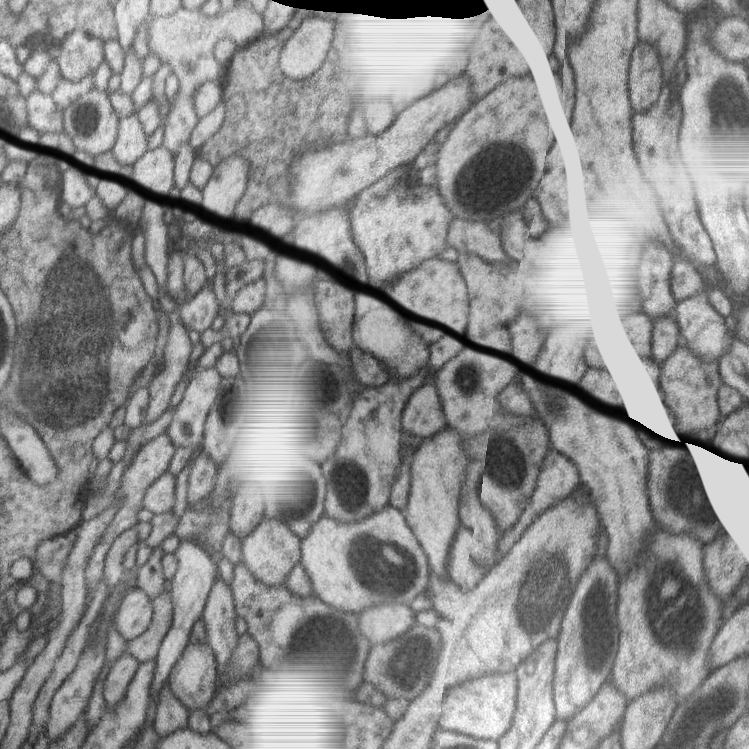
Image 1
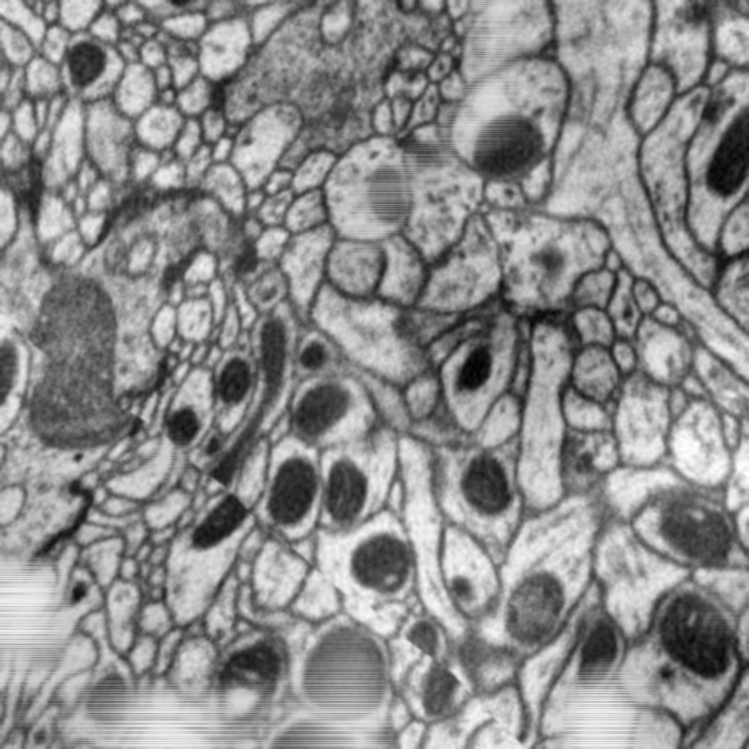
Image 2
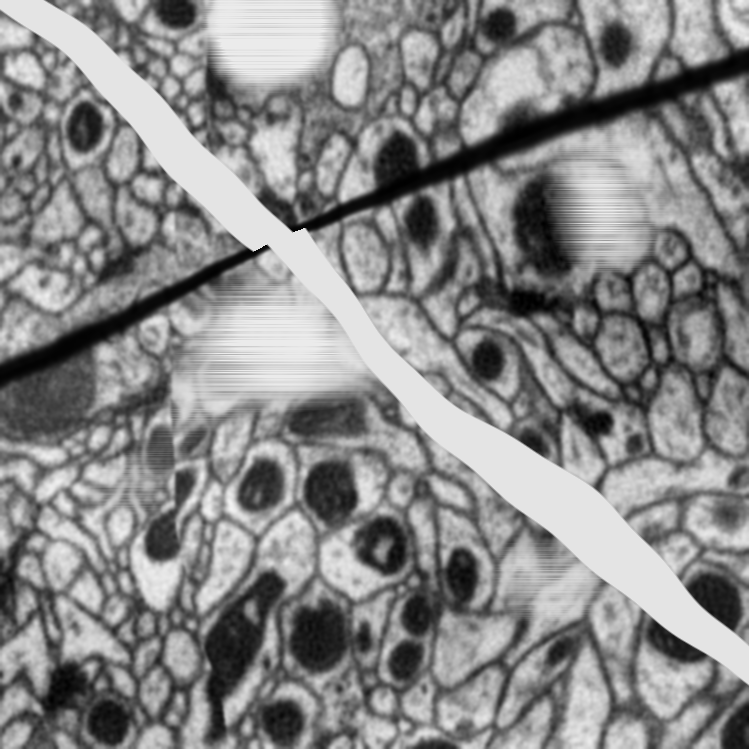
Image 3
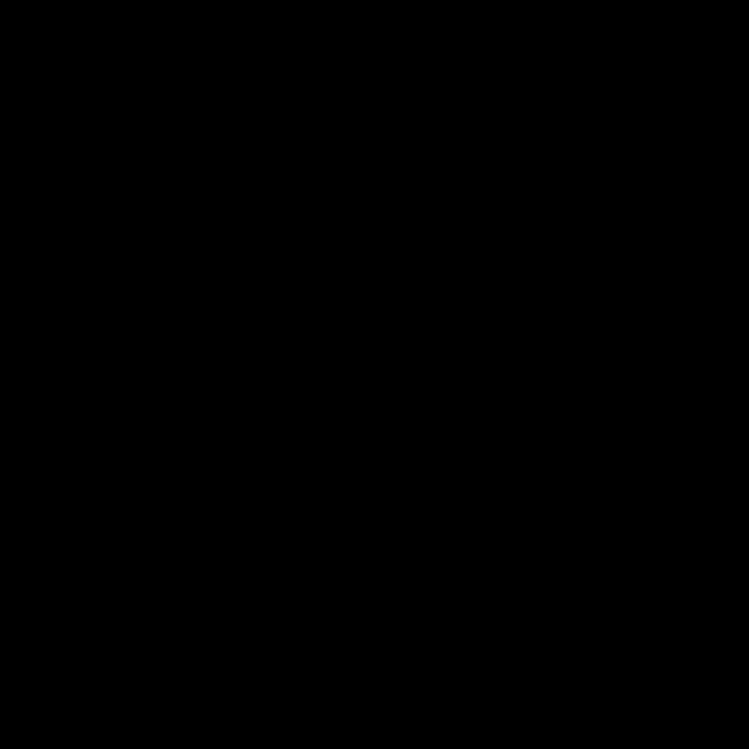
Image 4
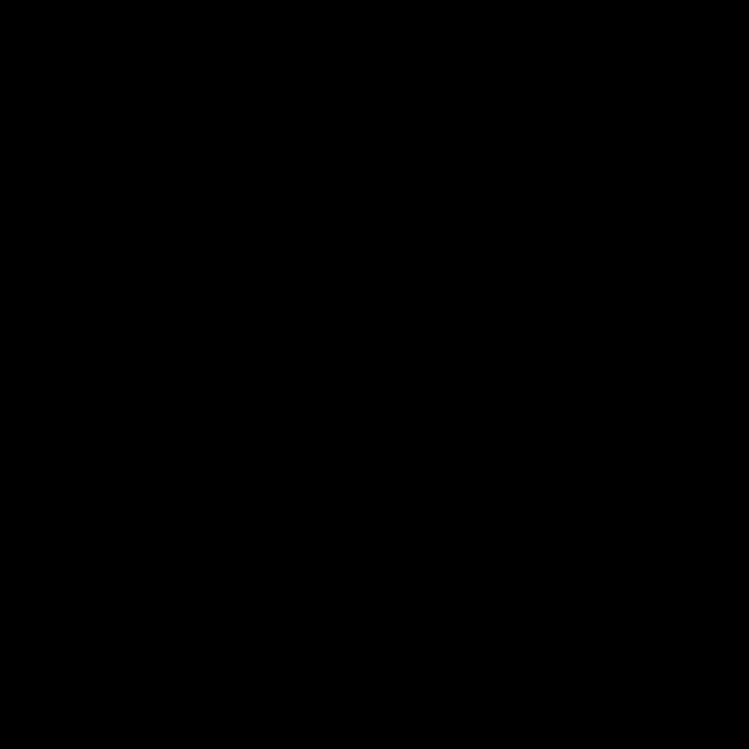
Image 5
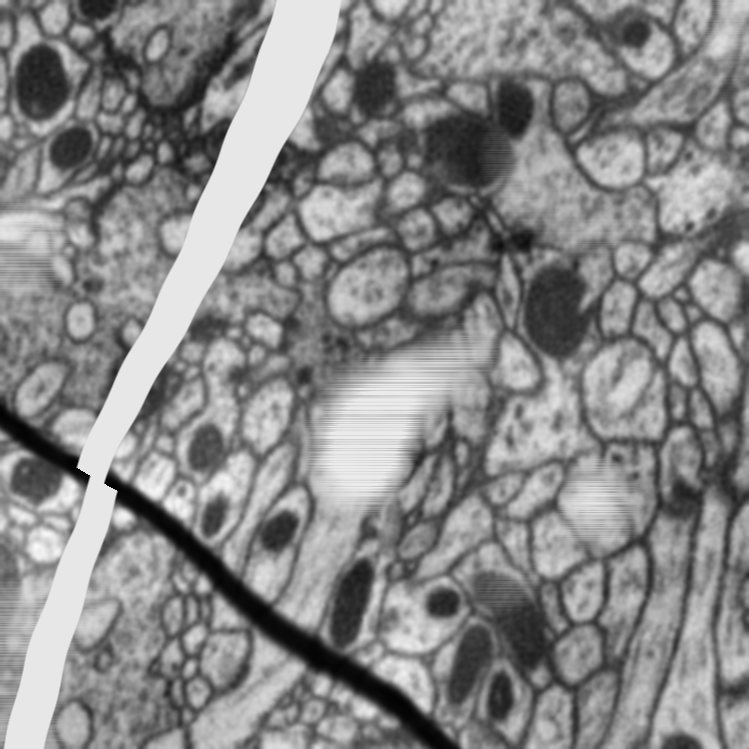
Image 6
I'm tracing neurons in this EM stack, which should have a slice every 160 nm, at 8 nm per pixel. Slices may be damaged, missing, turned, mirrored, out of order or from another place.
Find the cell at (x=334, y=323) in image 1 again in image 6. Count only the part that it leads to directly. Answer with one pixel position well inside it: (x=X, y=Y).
(x=369, y=288)

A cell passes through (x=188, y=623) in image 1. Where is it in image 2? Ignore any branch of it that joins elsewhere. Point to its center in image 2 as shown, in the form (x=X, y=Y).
(x=203, y=553)

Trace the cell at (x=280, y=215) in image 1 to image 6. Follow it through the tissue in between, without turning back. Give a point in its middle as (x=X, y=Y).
(x=347, y=162)

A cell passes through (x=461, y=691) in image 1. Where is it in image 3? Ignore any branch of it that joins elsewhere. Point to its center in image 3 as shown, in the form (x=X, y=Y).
(x=473, y=707)

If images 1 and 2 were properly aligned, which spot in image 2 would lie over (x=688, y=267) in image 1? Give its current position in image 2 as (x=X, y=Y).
(x=653, y=275)

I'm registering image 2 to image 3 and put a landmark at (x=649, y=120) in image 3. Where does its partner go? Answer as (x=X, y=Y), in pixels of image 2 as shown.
(x=626, y=191)

